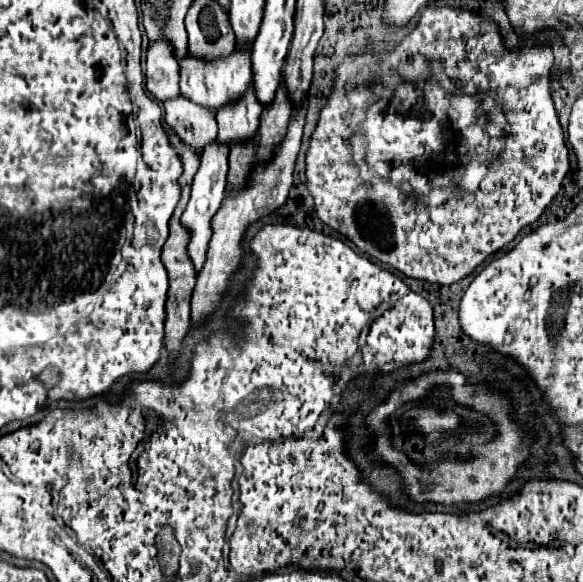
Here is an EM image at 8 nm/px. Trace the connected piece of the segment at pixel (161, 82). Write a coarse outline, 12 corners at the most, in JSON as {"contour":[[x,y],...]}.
{"contour":[[168,39],[146,57],[146,89],[160,101],[176,97],[178,61]]}

